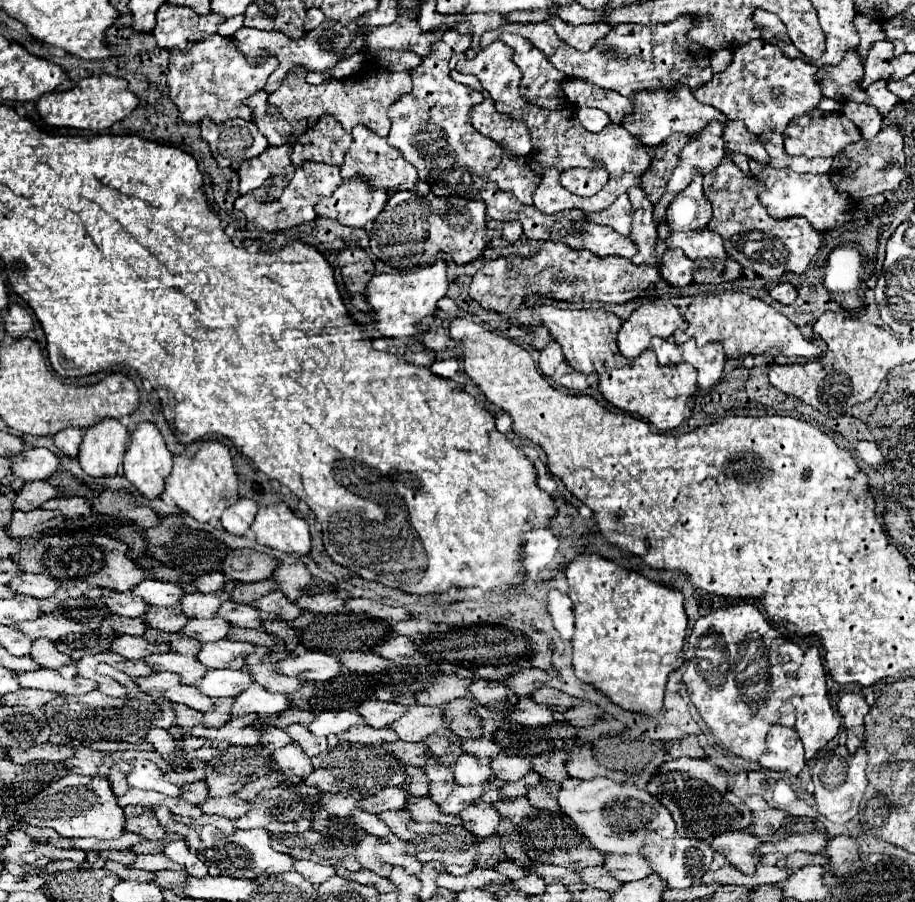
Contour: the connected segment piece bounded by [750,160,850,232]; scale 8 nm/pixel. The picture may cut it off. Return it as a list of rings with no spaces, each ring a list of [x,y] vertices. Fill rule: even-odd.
[[[750,160],[750,174],[764,184],[766,192],[760,194],[760,202],[770,210],[770,214],[774,214],[774,218],[804,216],[818,232],[850,220],[848,196],[844,194],[842,198],[842,194],[830,182],[828,174],[796,174],[792,170],[774,170],[768,164],[758,164],[754,160]]]

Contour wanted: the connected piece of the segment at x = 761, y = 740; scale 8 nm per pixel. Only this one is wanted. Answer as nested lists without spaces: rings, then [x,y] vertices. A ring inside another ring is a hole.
[[[748,602],[712,610],[710,614],[696,620],[684,652],[682,680],[688,686],[692,704],[700,710],[700,716],[704,718],[720,746],[742,756],[744,760],[756,762],[766,750],[766,734],[772,724],[794,726],[796,716],[792,698],[802,688],[802,662],[806,662],[806,650],[810,650],[810,646],[796,644],[786,638],[766,618],[764,610],[758,610],[754,604],[750,606]]]

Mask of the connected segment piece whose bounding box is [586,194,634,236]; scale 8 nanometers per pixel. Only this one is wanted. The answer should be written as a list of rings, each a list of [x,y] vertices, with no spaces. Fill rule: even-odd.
[[[622,194],[606,210],[586,214],[586,220],[588,222],[598,222],[599,225],[612,226],[618,234],[628,236],[630,234],[630,224],[632,224],[632,214],[634,214],[634,208],[630,204],[630,198],[626,194]]]

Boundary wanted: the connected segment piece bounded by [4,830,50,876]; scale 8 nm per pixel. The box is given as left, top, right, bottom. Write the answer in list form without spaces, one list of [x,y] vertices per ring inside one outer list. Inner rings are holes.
[[[12,830],[6,834],[8,838],[8,846],[4,848],[4,856],[6,856],[6,870],[12,872],[14,876],[25,876],[29,871],[34,869],[42,869],[50,861],[47,857],[36,858],[33,864],[27,864],[22,860],[22,854],[30,852],[34,848],[32,838],[22,832],[22,830]]]

